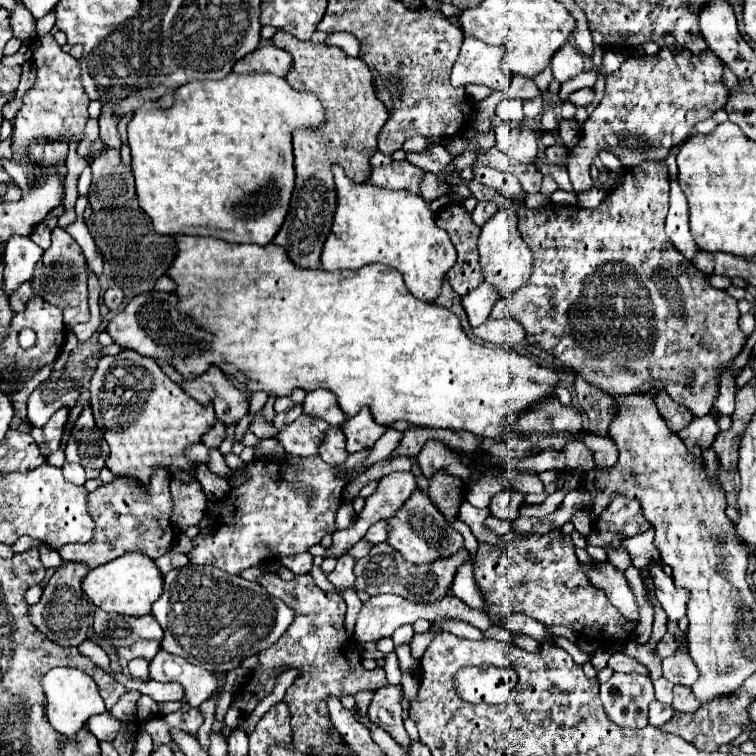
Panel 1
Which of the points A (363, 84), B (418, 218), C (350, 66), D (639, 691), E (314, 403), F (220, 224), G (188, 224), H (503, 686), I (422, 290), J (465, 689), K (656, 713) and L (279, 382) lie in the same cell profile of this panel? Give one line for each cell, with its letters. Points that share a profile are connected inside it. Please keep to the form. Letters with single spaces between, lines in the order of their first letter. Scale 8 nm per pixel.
A C
B I
D
E
F G
H J
K
L

